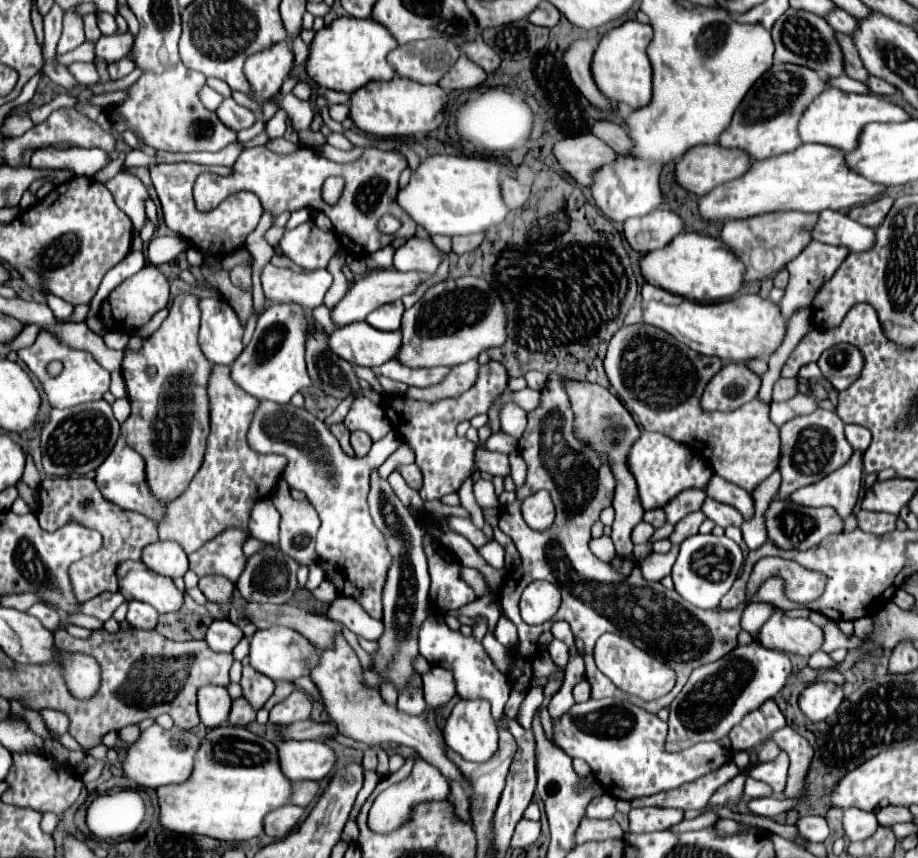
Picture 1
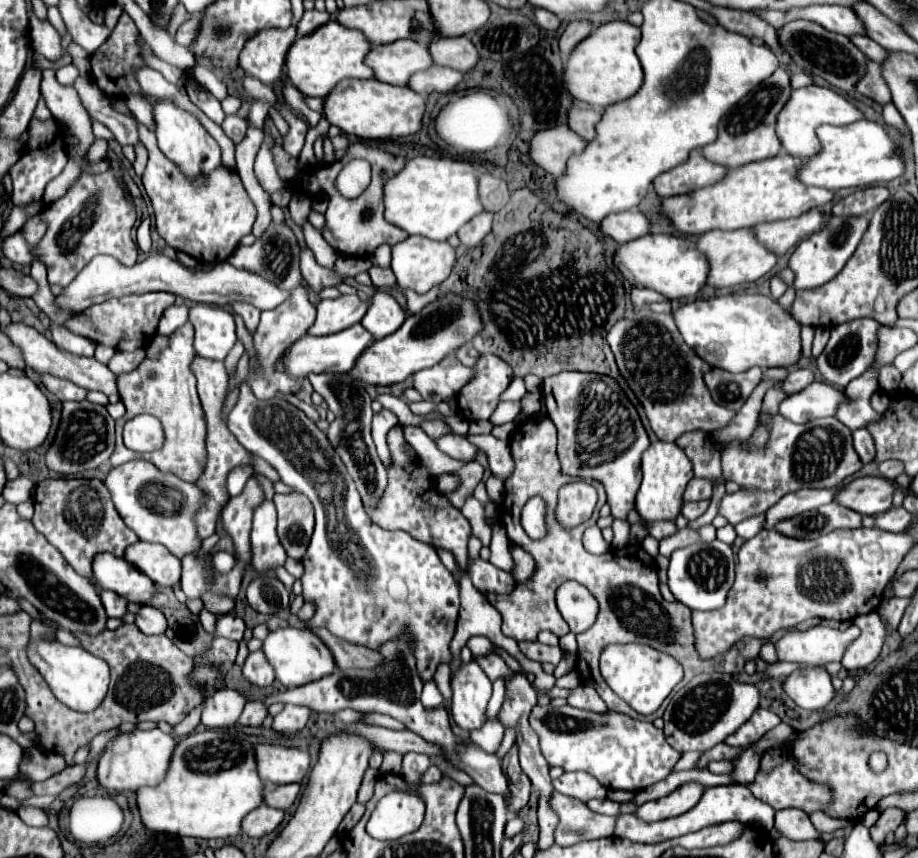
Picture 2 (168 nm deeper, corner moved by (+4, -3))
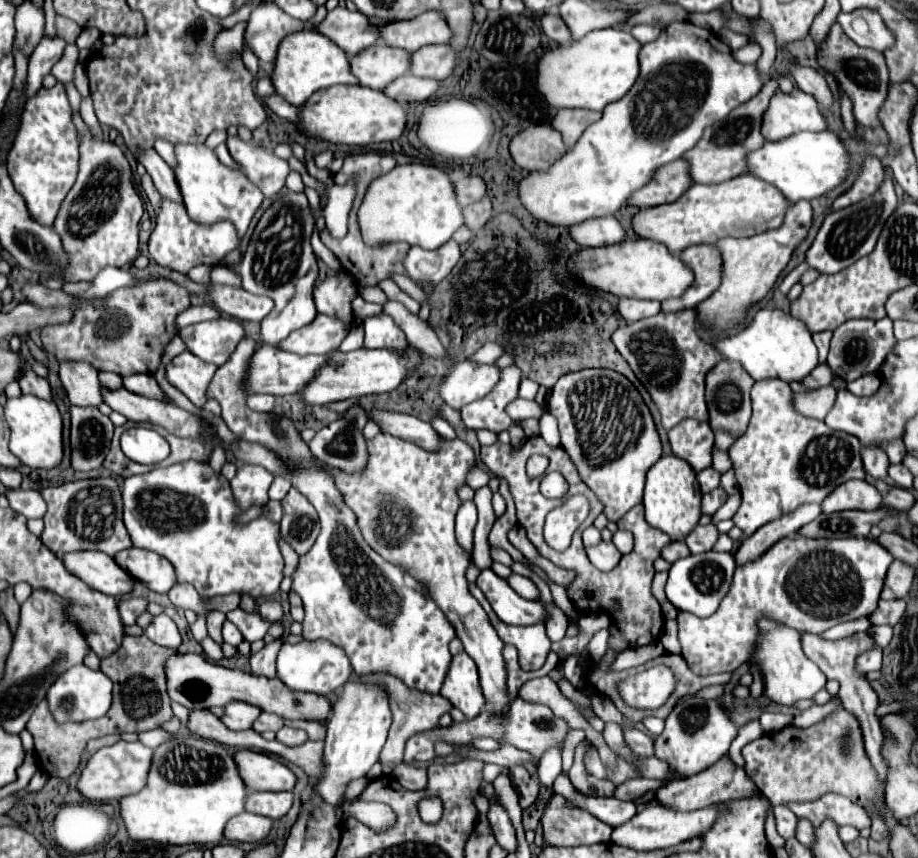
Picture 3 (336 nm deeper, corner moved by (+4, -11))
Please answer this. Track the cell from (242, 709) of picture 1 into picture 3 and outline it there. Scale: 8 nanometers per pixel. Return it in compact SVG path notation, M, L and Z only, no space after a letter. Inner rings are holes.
M263 712L257 722L253 724L253 730L255 732L265 732L265 730L273 730L273 732L279 732L283 728L283 718L279 718L277 714L269 714L269 712Z

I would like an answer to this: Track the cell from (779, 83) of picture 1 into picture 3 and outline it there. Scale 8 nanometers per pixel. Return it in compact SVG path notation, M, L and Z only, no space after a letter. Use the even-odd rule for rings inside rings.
M775 80L767 82L755 98L751 98L743 106L737 106L735 110L731 110L731 114L727 114L727 118L711 124L707 128L707 132L703 132L703 138L687 154L683 154L683 160L689 162L693 182L717 184L717 182L731 180L731 178L745 172L745 168L747 168L745 166L745 156L749 152L761 148L763 142L765 142L765 138L759 132L759 126L761 126L763 112L769 106L769 100L775 94L775 90L777 90L777 82Z

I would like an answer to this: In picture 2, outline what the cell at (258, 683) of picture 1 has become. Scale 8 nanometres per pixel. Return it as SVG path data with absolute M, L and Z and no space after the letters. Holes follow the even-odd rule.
M257 650L257 652L247 656L247 660L243 664L243 678L249 684L257 686L257 688L267 688L267 686L273 684L275 674L273 674L271 666L267 664L267 660L265 660L261 650Z

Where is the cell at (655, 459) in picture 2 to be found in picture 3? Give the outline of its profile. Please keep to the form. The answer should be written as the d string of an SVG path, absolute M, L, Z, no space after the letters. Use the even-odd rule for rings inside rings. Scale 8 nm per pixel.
M661 456L651 470L647 472L647 484L645 484L645 518L647 522L665 532L671 540L683 540L687 534L699 524L701 518L701 490L695 478L695 470L677 456Z

